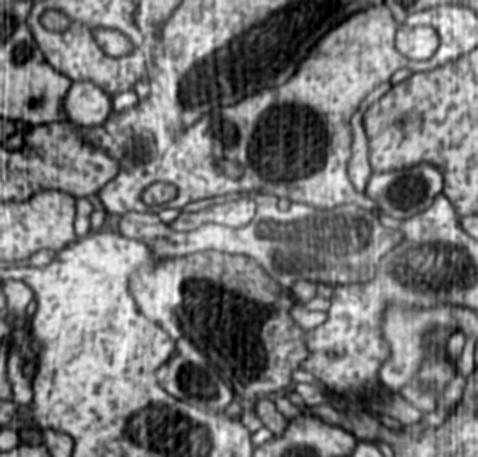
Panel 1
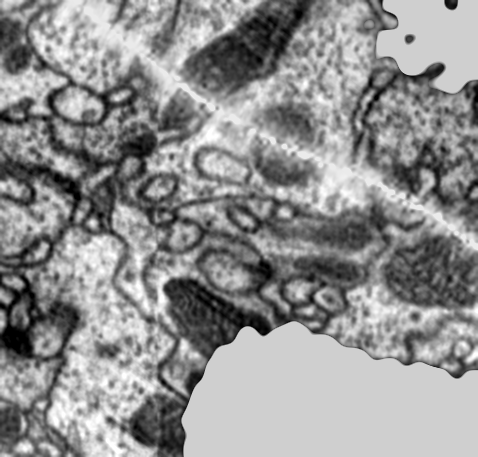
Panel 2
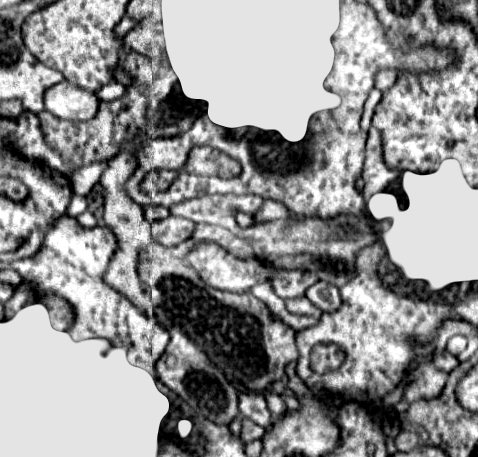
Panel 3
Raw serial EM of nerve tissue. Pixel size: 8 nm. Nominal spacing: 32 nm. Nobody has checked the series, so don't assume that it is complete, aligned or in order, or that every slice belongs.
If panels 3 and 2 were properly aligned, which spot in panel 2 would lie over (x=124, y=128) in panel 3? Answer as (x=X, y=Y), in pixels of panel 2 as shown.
(x=130, y=132)

